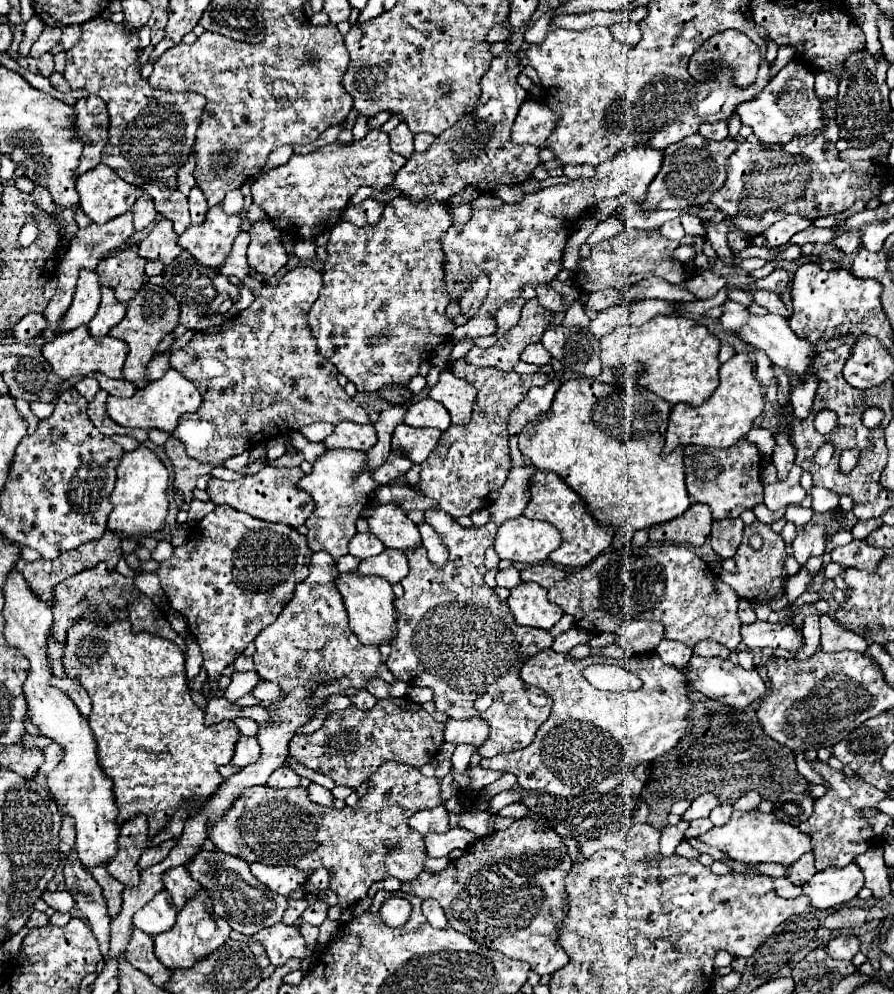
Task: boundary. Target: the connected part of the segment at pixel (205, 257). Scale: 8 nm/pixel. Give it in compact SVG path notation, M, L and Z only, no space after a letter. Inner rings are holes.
M216 205L208 211L204 225L188 227L184 235L180 235L180 245L192 253L198 265L218 271L240 231L242 219L238 215L226 215L222 205Z

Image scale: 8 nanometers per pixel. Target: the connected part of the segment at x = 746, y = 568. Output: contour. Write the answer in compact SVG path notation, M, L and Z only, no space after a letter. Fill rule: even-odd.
M754 521L752 525L746 525L744 527L744 537L742 537L736 555L734 555L734 561L736 561L736 573L720 571L720 579L724 583L728 583L738 593L738 597L748 599L752 603L764 603L764 601L770 601L770 599L780 599L784 595L786 543L784 543L784 539L782 539L780 533L774 533L770 529L770 525L760 523L760 521ZM754 533L762 535L762 539L764 539L762 549L758 549L758 551L754 551L748 545L750 535L754 535Z

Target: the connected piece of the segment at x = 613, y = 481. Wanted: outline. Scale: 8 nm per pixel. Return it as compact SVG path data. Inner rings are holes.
M578 377L560 385L550 411L540 415L538 421L530 423L520 433L518 445L522 455L528 457L536 469L556 473L572 491L576 491L586 503L588 513L600 525L612 525L618 533L634 533L680 517L690 507L684 485L683 451L679 447L670 455L664 455L662 451L670 409L670 403L640 385L616 387L598 379Z

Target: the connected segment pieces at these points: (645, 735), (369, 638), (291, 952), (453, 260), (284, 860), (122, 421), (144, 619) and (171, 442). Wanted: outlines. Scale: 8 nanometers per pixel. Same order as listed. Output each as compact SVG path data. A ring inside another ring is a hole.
M548 649L534 655L522 667L520 677L526 685L540 687L552 695L554 707L548 723L538 729L528 747L508 755L496 755L494 759L482 759L480 765L484 769L514 773L524 789L558 793L560 797L578 797L592 791L608 793L620 785L618 781L624 781L626 773L622 769L636 769L640 763L654 761L658 755L670 751L690 729L686 721L690 709L686 677L674 665L664 663L658 653L636 653L624 659L586 657L570 661L566 655ZM600 661L632 671L642 685L616 693L594 689L582 677L582 669Z
M342 573L336 581L336 587L344 599L344 605L350 615L350 629L358 635L362 645L382 645L392 643L396 637L396 609L392 585L382 577L358 577L356 573Z
M278 923L272 929L262 929L260 933L254 935L254 939L264 945L264 949L270 957L270 963L274 967L284 965L292 957L298 957L298 959L310 957L310 947L300 937L298 927L294 927L294 925L288 927L284 923Z
M630 145L616 153L612 159L596 165L596 175L590 179L576 179L566 185L546 187L538 193L526 195L522 203L494 209L474 209L468 223L454 223L452 229L468 229L458 231L460 235L452 237L450 229L440 237L440 245L444 251L444 291L450 301L458 301L464 291L470 287L480 273L490 277L490 293L484 301L482 311L472 317L462 327L456 327L454 341L464 337L482 337L496 333L496 321L492 321L494 313L506 301L520 297L520 289L524 285L542 285L550 283L556 273L562 269L562 249L570 235L574 233L574 223L596 203L606 197L618 197L628 191L632 199L638 203L644 201L648 185L656 177L662 167L664 151L654 149L650 145Z
M386 761L384 765L380 765L376 769L376 773L370 777L368 781L368 791L364 797L360 797L360 801L354 805L354 807L344 807L344 809L334 809L334 807L322 807L322 805L316 805L312 801L308 801L308 795L306 795L306 789L304 787L294 787L294 789L272 789L272 787L248 787L242 791L242 795L230 805L230 809L222 815L222 819L218 819L216 823L208 825L208 837L214 841L216 849L220 849L222 853L230 853L230 855L236 855L240 859L246 859L248 863L252 861L260 861L260 863L266 863L266 865L296 865L298 869L304 869L306 873L314 873L316 869L320 867L326 867L326 869L334 869L336 873L332 875L332 889L338 893L338 905L342 905L344 909L352 907L354 903L358 903L360 899L366 897L368 889L372 883L376 881L382 881L386 877L396 877L400 881L412 881L418 877L418 873L424 869L424 859L428 857L424 853L424 841L422 841L422 835L416 833L410 825L408 825L408 819L416 813L416 811L422 811L422 809L432 809L440 805L440 779L436 777L424 777L418 769L414 769L412 765L404 765L404 763L396 763L396 761Z
M170 369L162 379L148 383L148 387L136 391L134 397L130 397L130 399L108 397L106 413L114 423L118 423L122 427L138 427L138 429L146 429L146 431L160 429L160 431L172 433L178 425L178 419L184 413L194 413L200 407L200 403L202 403L200 391L188 379L184 379L182 373L178 373L176 369Z
M96 565L94 569L86 569L82 573L72 575L70 579L62 581L56 589L54 589L56 601L54 601L54 625L52 625L52 637L60 643L66 641L66 633L68 629L86 613L88 607L96 607L102 615L102 619L106 623L112 623L116 617L112 613L114 607L120 607L124 611L128 611L128 617L132 621L132 631L140 633L140 631L148 631L160 637L166 637L170 641L174 641L176 645L180 645L184 657L186 657L186 641L170 627L166 615L162 617L162 613L158 611L158 607L152 603L150 597L146 597L140 589L134 587L134 579L128 579L116 571L108 571L106 565Z
M170 437L166 441L164 449L166 449L168 459L172 461L172 467L174 467L174 501L179 510L188 511L190 508L184 507L182 503L193 500L192 492L196 489L196 479L204 473L210 473L214 467L202 465L202 463L194 461L192 457L188 457L184 445L174 437Z

